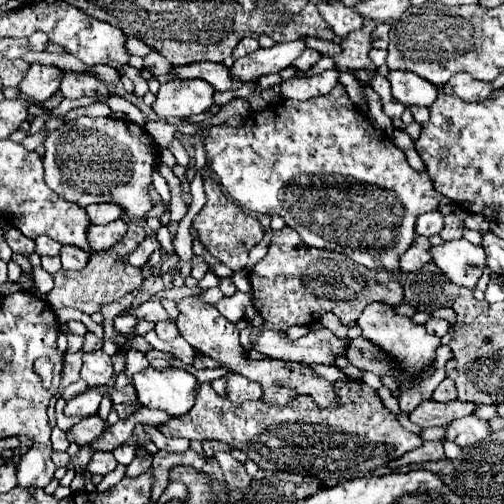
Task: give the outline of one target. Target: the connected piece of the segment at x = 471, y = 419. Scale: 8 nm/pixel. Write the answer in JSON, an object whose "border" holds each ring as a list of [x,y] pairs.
{"border":[[[466,416],[466,418],[454,420],[444,430],[446,430],[444,440],[450,440],[450,442],[454,442],[458,446],[476,444],[476,442],[488,438],[490,432],[492,432],[488,422],[486,420],[478,420],[476,416]]]}

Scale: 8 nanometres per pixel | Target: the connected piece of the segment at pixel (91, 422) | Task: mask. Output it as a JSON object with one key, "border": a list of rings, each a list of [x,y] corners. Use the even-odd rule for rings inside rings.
{"border":[[[90,416],[74,424],[74,428],[68,432],[68,440],[76,442],[78,446],[84,446],[92,442],[96,436],[100,436],[102,430],[104,430],[104,420],[100,416]]]}

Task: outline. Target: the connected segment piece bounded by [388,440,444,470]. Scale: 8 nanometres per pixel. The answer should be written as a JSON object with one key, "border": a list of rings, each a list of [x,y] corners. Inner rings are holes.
{"border":[[[424,442],[418,450],[412,450],[412,452],[406,452],[402,458],[396,458],[394,462],[390,462],[388,466],[392,470],[400,468],[400,466],[406,466],[406,464],[412,464],[412,462],[426,462],[426,460],[440,460],[444,458],[444,450],[442,450],[442,442]]]}

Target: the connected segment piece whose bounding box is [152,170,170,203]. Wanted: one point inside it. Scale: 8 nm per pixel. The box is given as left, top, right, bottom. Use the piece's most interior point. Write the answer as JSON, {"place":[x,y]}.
{"place":[161,186]}

